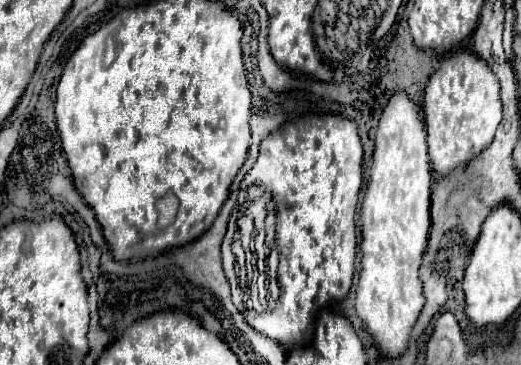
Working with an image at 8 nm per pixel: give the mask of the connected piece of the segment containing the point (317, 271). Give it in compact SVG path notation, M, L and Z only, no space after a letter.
M325 113L325 115L305 115L297 119L293 125L285 125L273 131L267 139L261 141L259 157L253 169L245 175L243 187L259 185L269 191L277 203L277 227L275 227L275 247L279 251L279 297L261 297L259 305L249 309L243 297L233 297L235 307L245 313L245 321L257 329L259 333L279 341L287 349L307 345L315 331L315 315L317 311L331 299L345 299L351 279L353 279L353 263L355 263L355 211L359 203L359 189L363 181L363 149L357 133L357 125L341 115Z

